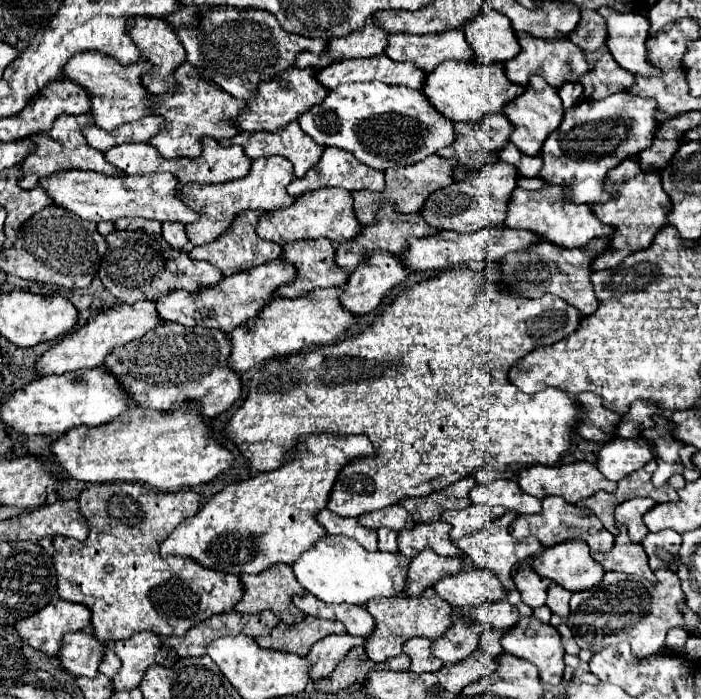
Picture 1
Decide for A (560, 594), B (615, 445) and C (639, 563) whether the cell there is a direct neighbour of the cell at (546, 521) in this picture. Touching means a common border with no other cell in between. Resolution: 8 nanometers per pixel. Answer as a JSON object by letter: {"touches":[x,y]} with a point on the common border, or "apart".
{"A":"apart","B":"apart","C":{"touches":[606,551]}}

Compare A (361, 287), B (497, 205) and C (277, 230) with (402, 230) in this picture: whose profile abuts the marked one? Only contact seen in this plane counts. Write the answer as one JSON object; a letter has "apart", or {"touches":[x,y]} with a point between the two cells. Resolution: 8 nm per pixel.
{"A":{"touches":[383,251]},"B":{"touches":[427,222]},"C":{"touches":[351,238]}}

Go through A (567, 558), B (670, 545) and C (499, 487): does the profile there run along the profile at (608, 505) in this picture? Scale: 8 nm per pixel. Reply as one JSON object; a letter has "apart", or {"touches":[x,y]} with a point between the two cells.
{"A":"apart","B":"apart","C":"apart"}

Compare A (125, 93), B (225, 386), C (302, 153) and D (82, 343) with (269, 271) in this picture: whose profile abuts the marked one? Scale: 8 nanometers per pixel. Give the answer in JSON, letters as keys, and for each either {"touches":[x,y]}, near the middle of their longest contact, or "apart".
{"A":"apart","B":{"touches":[198,326]},"C":"apart","D":{"touches":[158,313]}}

